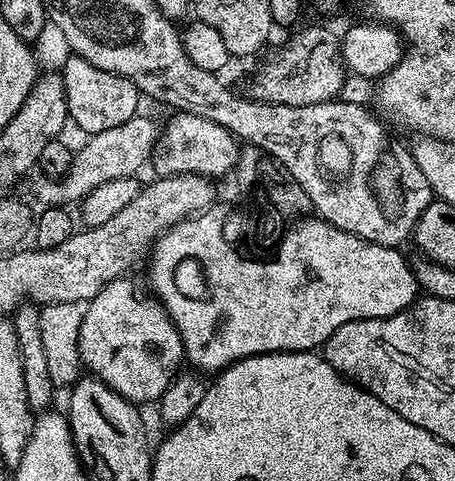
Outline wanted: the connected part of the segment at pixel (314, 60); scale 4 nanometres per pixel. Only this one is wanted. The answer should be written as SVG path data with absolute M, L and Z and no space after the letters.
M309 25L302 33L294 32L286 45L281 45L261 65L261 70L253 77L253 86L247 90L254 101L263 101L267 105L286 105L287 107L311 107L315 103L340 98L341 88L347 76L345 62L341 59L341 41L329 29L321 25Z

